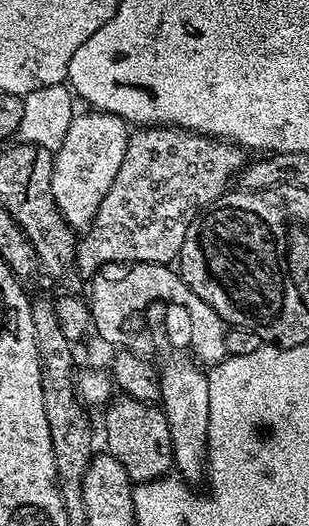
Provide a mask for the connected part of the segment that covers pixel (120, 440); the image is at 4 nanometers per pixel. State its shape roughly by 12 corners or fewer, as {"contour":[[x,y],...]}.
{"contour":[[129,396],[105,413],[105,449],[132,482],[173,467],[160,406]]}

